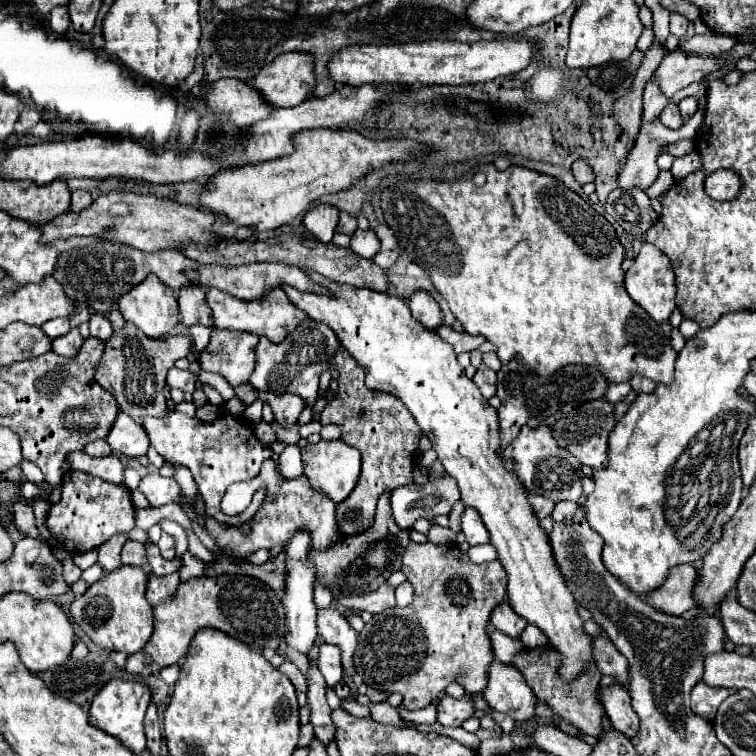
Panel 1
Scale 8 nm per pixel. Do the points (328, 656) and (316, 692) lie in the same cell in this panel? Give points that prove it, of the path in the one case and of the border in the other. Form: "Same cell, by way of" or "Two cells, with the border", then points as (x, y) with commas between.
Two cells, with the border (316, 664), (319, 667), (319, 670), (321, 671), (321, 674), (323, 675), (323, 678), (325, 679), (325, 682), (327, 683), (328, 687)

